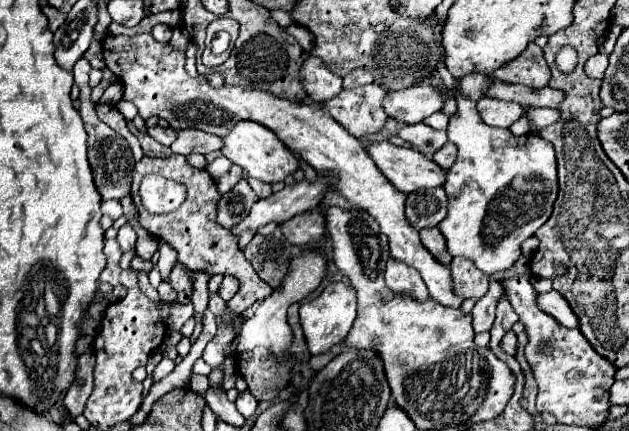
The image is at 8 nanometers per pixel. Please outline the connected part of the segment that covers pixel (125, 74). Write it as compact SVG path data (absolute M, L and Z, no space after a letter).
M150 33L126 37L126 35L108 35L102 39L104 61L106 67L124 83L126 99L138 107L138 113L148 117L160 117L170 123L172 129L200 129L218 137L224 137L238 121L250 119L268 129L272 129L278 139L292 151L298 153L308 165L312 165L318 173L336 173L338 177L338 193L344 195L350 203L366 207L368 213L378 221L382 233L388 237L390 255L410 267L414 267L434 301L446 307L458 309L462 305L462 297L452 289L450 269L440 265L422 245L418 231L410 227L404 217L404 201L406 195L394 189L394 185L378 171L370 155L364 151L360 141L346 131L330 117L330 113L320 103L294 103L288 99L280 99L270 95L268 91L252 89L252 87L234 87L222 85L212 87L206 81L202 87L200 77L190 77L184 69L186 53L182 49L174 49L170 43L158 43Z

